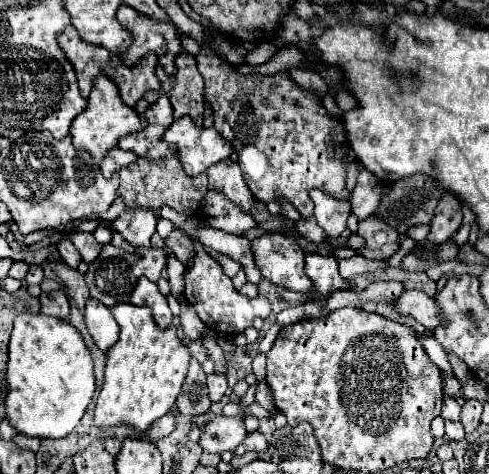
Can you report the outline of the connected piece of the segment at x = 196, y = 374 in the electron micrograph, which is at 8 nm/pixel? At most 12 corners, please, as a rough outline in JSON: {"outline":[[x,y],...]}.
{"outline":[[191,359],[177,397],[181,415],[203,415],[211,407],[205,371]]}

